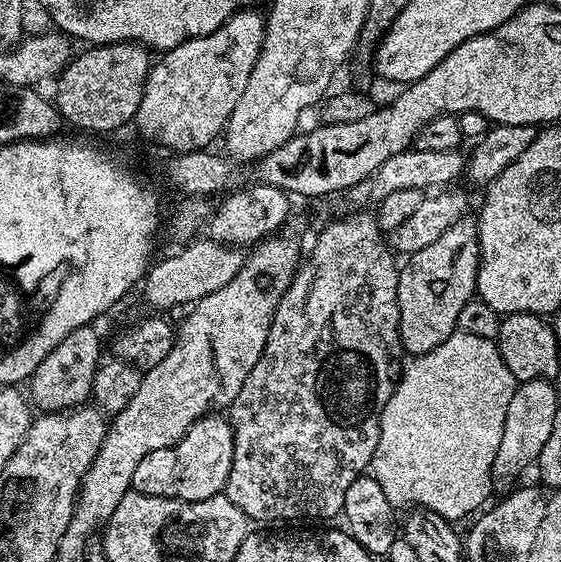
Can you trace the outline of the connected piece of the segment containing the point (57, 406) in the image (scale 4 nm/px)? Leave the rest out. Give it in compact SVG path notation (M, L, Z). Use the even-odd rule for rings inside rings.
M91 325L76 327L54 350L46 354L46 358L32 372L28 380L28 396L39 411L48 414L69 411L83 405L91 397L93 376L102 358L100 338L94 329Z

